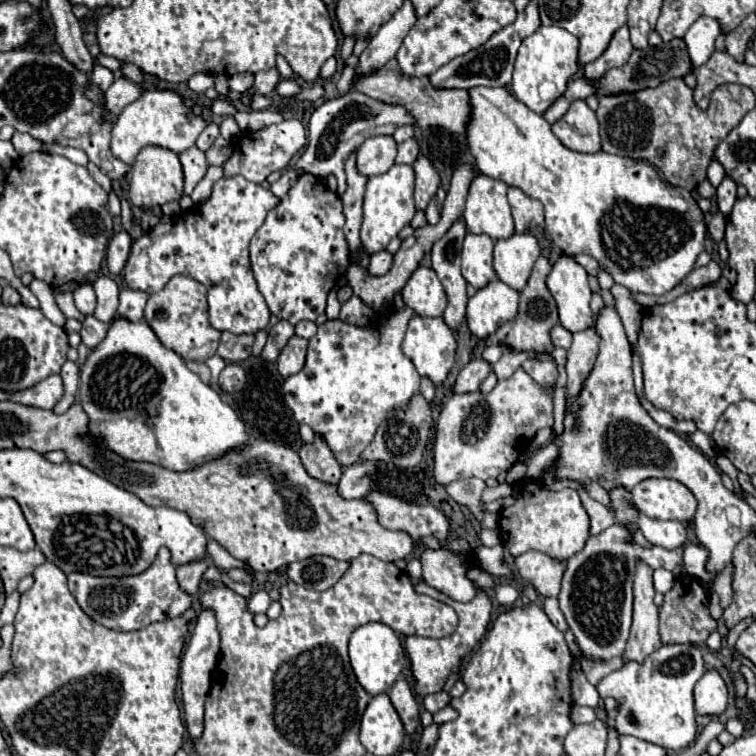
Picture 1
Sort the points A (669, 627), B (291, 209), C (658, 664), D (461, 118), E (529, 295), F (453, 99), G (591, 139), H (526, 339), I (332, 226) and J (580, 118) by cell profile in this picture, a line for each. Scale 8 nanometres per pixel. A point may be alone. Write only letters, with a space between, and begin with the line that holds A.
A
B I
C
D F
E H
G J

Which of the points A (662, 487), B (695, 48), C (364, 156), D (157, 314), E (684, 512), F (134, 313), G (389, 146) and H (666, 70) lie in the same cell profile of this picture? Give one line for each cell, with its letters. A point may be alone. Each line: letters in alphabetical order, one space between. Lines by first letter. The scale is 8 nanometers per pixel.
A E
B
C G
D
F
H

